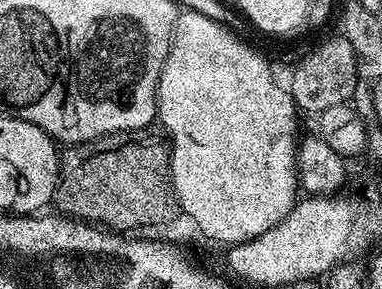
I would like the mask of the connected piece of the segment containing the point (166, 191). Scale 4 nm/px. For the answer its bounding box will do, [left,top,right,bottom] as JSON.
[56,130,181,232]

